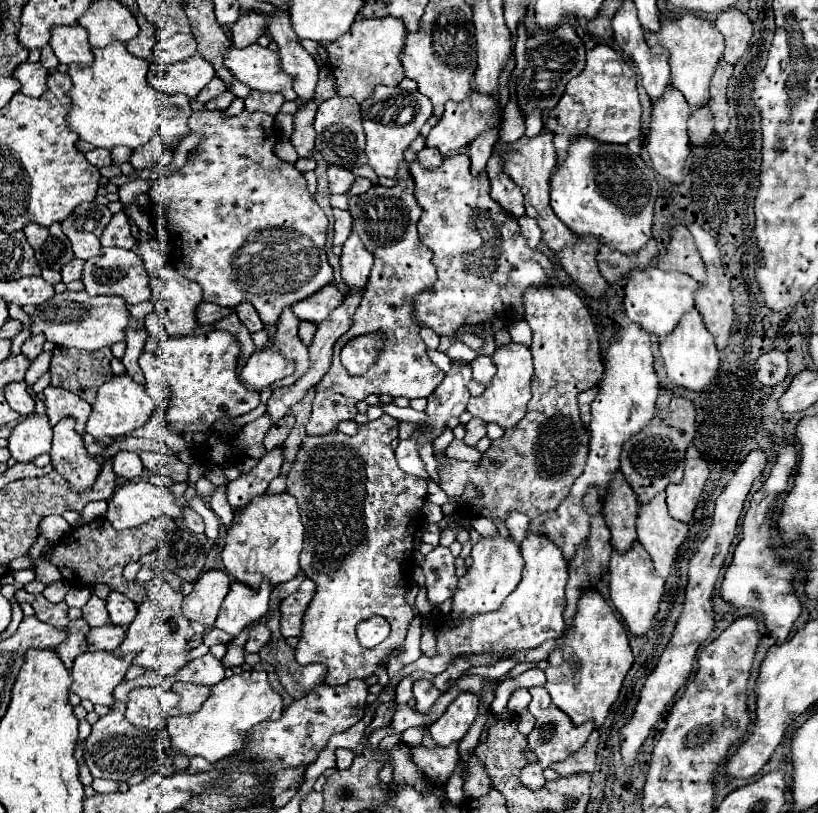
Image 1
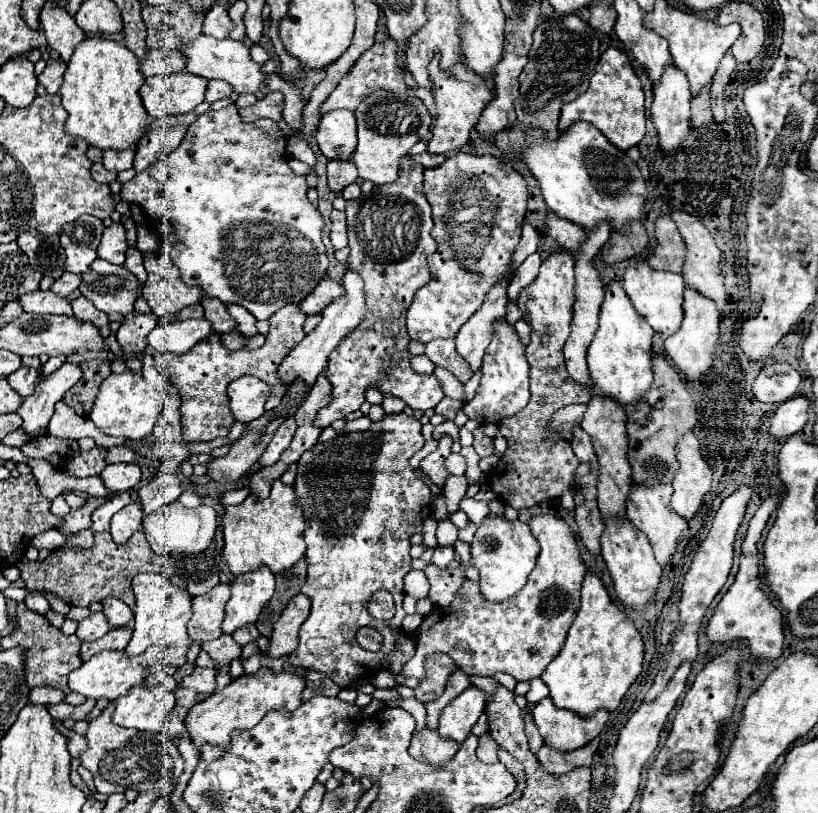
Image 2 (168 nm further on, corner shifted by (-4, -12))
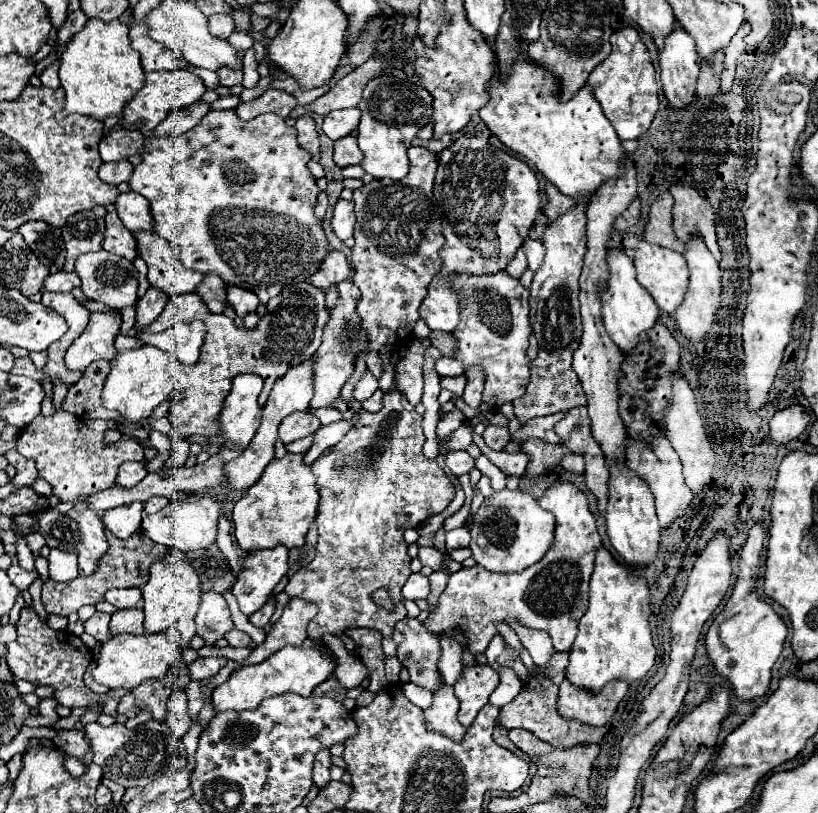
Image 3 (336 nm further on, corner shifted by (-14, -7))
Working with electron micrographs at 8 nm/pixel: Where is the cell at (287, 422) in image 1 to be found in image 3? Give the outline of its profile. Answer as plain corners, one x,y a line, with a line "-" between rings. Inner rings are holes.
295,411
291,415
287,415
281,425
279,425
279,439
283,441
283,445
307,437
311,433
315,433
321,427
319,419
307,411

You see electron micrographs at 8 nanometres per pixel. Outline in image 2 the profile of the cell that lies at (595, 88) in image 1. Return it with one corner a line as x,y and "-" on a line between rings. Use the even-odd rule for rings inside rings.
611,46
601,54
589,88
581,96
577,96
573,102
565,104
565,108
561,110
559,128
563,130
571,122
577,122
577,120
591,122
607,136
607,140
611,144
615,144
619,150
625,152
631,146
639,144
639,140
645,136
645,106
643,106
643,102
645,102
643,86
635,74
635,70
631,68
631,60
629,60
627,52

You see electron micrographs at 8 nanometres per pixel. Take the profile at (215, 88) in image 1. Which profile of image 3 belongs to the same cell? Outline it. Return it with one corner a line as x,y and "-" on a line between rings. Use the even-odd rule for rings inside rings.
217,71
217,75
219,75
219,83
223,87
233,87
233,85
239,85
243,81
241,71

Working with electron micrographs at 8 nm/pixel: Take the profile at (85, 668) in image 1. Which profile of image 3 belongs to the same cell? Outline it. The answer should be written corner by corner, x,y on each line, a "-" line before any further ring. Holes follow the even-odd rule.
161,631
159,635
117,635
101,645
101,653
95,669
91,671
93,679
109,689
127,689
131,691
145,679
163,679
175,663
181,661
179,631

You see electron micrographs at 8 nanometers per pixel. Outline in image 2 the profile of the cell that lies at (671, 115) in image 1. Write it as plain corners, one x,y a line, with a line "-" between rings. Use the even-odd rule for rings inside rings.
669,62
659,84
653,86
653,92
655,98
651,104
651,122
659,132
661,148
671,154
691,130
689,80
685,80
685,72
673,68
673,62

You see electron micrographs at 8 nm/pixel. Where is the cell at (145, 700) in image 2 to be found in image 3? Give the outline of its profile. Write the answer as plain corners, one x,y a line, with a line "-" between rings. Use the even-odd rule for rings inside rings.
147,679
131,693
137,703
145,705
155,721
165,721
167,715
167,701
173,691
173,683
169,679

